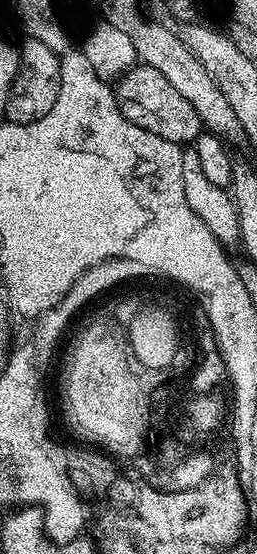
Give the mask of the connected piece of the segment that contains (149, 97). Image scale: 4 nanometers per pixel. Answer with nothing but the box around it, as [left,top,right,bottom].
[116,63,203,146]

